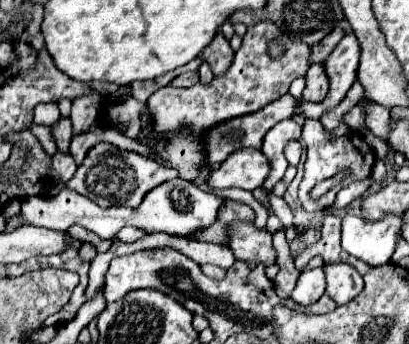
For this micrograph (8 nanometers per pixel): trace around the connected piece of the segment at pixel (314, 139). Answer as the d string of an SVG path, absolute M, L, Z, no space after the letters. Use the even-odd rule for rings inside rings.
M305 119L303 123L303 141L307 145L307 161L305 161L305 175L303 181L299 185L299 201L301 207L308 212L321 211L333 204L336 194L341 188L347 186L352 181L363 181L371 177L373 163L375 163L375 153L369 147L369 143L359 135L359 133L347 133L347 135L333 135L333 131L327 131L321 121L317 119ZM341 169L351 169L353 175L345 179L343 183L330 189L325 195L317 200L309 199L309 191L323 179L333 177L335 173L339 173Z

